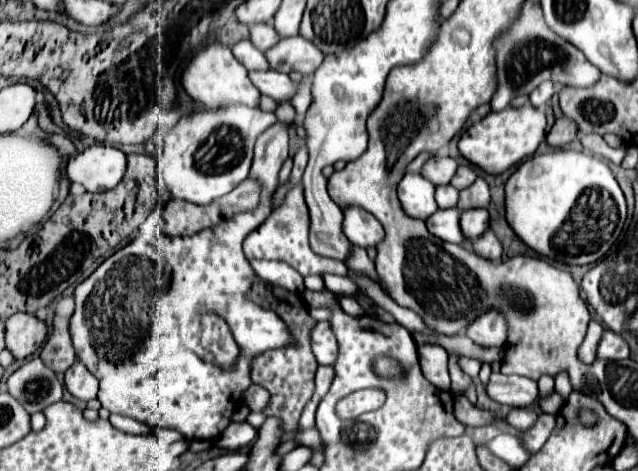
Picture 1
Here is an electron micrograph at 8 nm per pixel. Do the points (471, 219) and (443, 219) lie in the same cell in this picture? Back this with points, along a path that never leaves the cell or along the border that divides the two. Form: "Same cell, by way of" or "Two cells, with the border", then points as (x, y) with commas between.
Two cells, with the border (461, 211), (460, 226), (462, 227), (464, 234), (468, 237), (468, 242)

